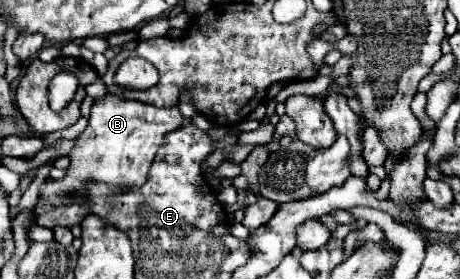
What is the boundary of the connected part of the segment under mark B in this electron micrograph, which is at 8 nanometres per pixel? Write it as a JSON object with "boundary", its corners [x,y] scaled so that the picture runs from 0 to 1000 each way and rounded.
{"boundary":[[[241,341],[207,355],[193,448],[185,477],[163,498],[163,527],[150,548],[154,599],[146,627],[133,649],[102,649],[102,663],[89,663],[85,699],[111,720],[111,735],[137,735],[150,728],[154,692],[176,685],[189,649],[228,649],[250,685],[276,663],[311,663],[359,484],[389,462],[393,441],[398,412],[385,384],[333,384]]]}

